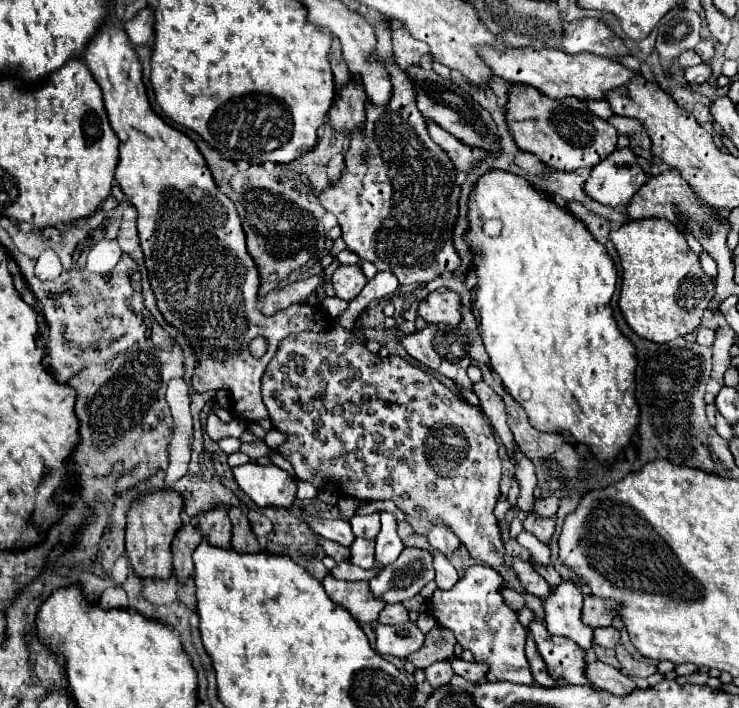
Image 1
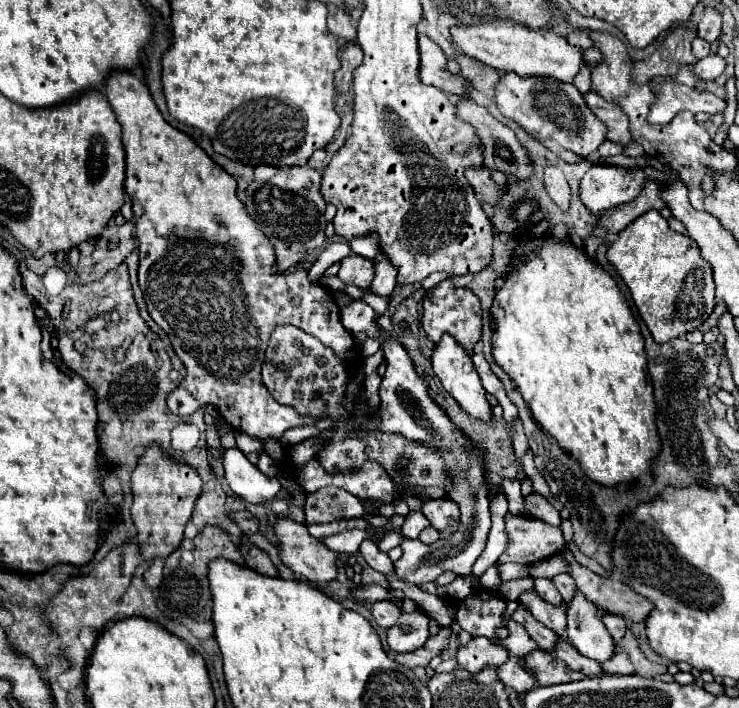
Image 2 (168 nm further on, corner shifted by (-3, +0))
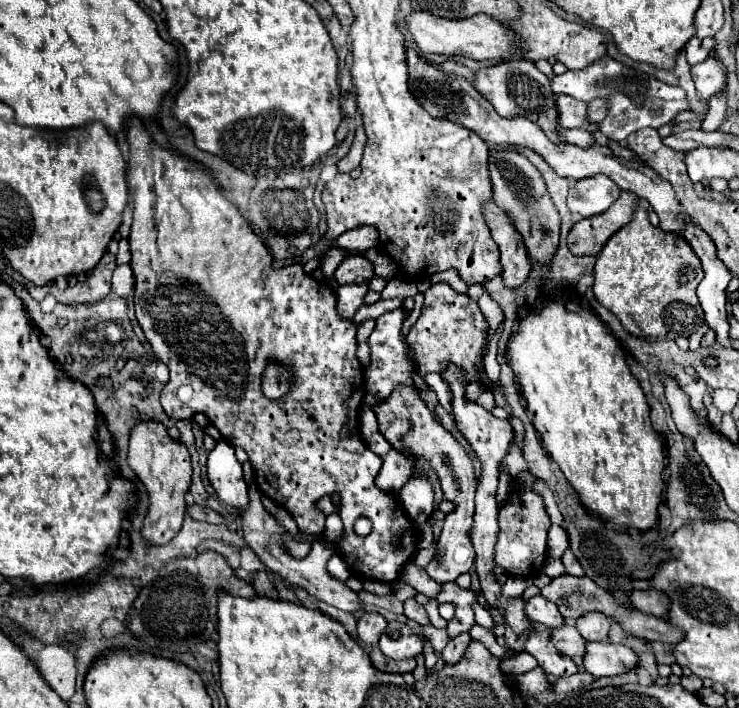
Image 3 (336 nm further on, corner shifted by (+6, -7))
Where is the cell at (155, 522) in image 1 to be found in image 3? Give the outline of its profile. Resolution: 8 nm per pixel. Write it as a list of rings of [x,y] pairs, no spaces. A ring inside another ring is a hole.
[[[141,419],[131,429],[129,439],[129,465],[145,485],[151,505],[143,525],[143,539],[149,543],[167,543],[171,541],[179,527],[183,525],[185,515],[185,493],[191,485],[191,457],[187,447],[173,439],[167,427],[157,419]]]

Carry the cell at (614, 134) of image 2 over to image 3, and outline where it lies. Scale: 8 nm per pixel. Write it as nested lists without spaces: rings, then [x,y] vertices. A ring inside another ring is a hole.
[[[555,95],[555,105],[557,105],[557,113],[559,113],[559,127],[563,129],[573,129],[573,127],[581,127],[585,131],[597,131],[597,125],[589,125],[587,123],[587,105],[579,103],[577,99],[571,99],[569,95]]]

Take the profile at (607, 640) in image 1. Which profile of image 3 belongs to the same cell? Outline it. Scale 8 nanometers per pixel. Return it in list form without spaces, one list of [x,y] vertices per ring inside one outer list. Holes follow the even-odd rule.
[[[591,611],[591,613],[583,615],[583,617],[579,617],[575,627],[587,641],[603,641],[607,637],[607,633],[609,633],[611,619],[607,619],[599,611]]]

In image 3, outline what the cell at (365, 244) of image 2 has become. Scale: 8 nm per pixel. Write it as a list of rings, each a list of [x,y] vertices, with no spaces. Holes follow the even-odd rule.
[[[363,225],[363,227],[355,227],[351,231],[345,231],[343,235],[337,237],[337,247],[353,251],[353,253],[363,253],[365,249],[371,249],[379,243],[377,239],[377,229],[371,225]]]

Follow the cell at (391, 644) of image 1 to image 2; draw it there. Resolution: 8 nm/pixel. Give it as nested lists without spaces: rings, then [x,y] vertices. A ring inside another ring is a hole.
[[[422,610],[402,614],[400,620],[388,630],[388,646],[392,652],[414,652],[428,640],[428,616]]]

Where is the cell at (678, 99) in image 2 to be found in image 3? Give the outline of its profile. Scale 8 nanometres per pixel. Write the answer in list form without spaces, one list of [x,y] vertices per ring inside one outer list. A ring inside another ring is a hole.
[[[609,55],[597,59],[595,63],[591,63],[585,69],[573,71],[567,69],[561,75],[553,75],[551,77],[551,89],[553,93],[563,93],[563,95],[571,95],[577,101],[589,103],[595,97],[605,97],[609,101],[609,109],[605,119],[599,123],[599,131],[607,137],[607,139],[615,139],[615,141],[623,141],[627,139],[627,135],[631,135],[633,131],[639,131],[643,127],[653,127],[659,129],[661,125],[669,123],[677,113],[687,109],[687,101],[685,101],[685,91],[681,87],[673,87],[667,85],[647,73],[635,71],[615,59],[611,59]]]

